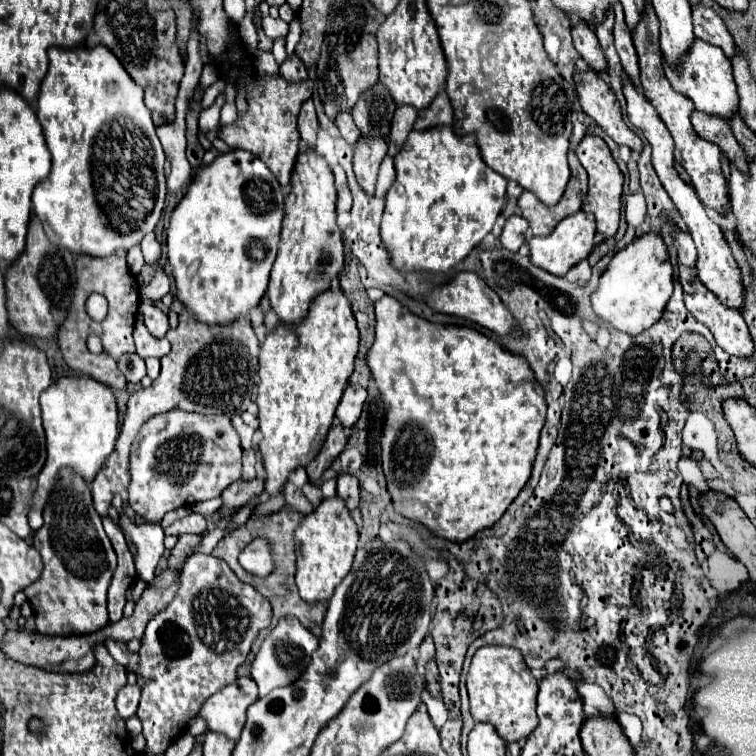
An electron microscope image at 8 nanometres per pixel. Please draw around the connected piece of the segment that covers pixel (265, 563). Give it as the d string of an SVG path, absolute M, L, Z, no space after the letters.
M252 540L240 554L240 564L246 572L254 574L254 576L268 576L274 568L274 560L272 560L272 546L264 540Z

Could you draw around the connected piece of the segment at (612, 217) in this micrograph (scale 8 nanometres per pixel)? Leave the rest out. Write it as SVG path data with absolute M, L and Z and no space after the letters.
M588 134L576 148L576 156L580 160L580 164L584 166L584 170L588 172L588 178L590 178L590 184L588 184L588 196L582 204L582 210L584 212L590 212L594 214L596 218L596 232L608 240L608 238L614 238L616 230L618 230L618 220L620 220L620 204L622 204L622 182L624 182L624 176L622 172L618 170L606 142L598 136L592 136Z

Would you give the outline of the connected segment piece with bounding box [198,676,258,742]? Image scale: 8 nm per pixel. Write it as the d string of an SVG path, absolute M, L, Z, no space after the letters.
M242 676L236 678L232 684L220 688L220 692L216 692L212 698L208 698L202 704L198 716L204 718L210 732L224 734L236 742L246 722L246 710L252 702L256 702L256 698L256 682L248 676Z

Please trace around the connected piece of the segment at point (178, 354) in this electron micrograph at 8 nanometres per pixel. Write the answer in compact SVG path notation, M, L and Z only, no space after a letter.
M182 310L178 328L168 330L166 338L170 340L172 350L162 358L160 376L152 382L150 388L140 388L130 396L116 450L104 462L102 470L92 482L94 508L102 518L108 516L114 496L128 490L130 448L146 420L174 408L198 414L232 416L242 414L252 402L252 390L256 384L254 378L258 370L258 338L246 318L240 318L230 326L208 326L198 322L190 310Z

